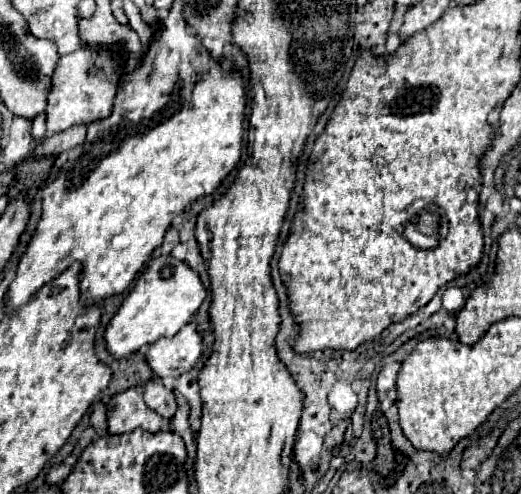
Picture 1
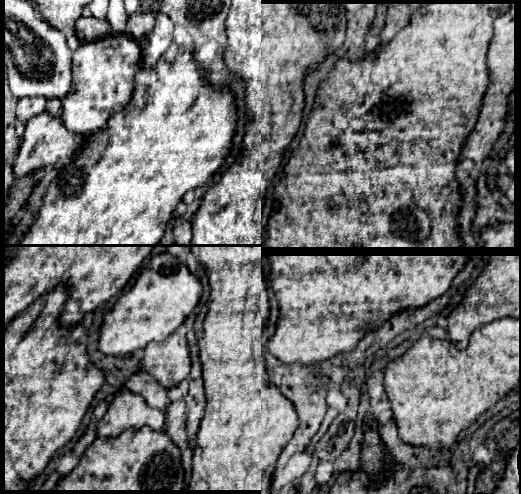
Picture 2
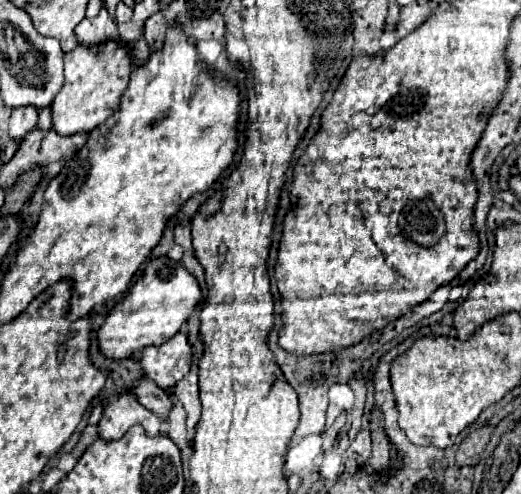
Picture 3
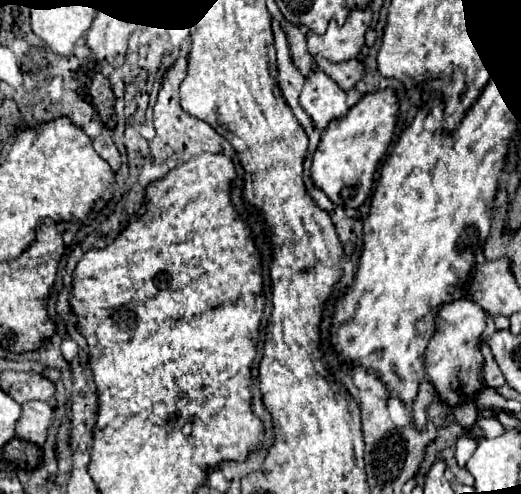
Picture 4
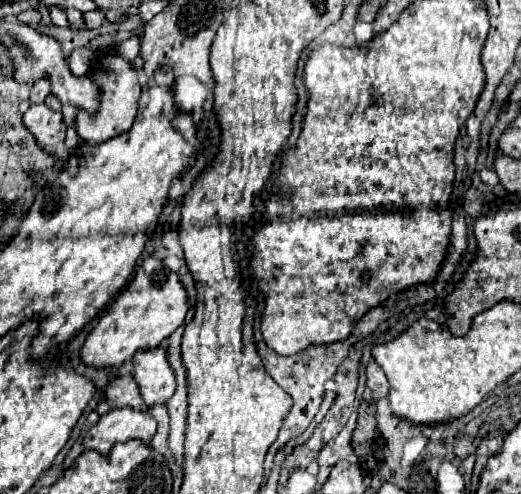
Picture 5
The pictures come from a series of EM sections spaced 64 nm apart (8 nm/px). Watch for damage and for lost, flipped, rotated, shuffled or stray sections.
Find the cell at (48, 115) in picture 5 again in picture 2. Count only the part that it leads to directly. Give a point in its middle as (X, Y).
(46, 142)

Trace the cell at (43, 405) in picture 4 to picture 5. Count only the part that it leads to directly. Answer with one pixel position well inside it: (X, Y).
(515, 143)

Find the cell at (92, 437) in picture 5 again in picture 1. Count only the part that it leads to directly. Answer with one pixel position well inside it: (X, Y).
(127, 412)

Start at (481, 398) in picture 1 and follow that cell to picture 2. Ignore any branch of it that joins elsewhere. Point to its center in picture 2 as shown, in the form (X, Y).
(436, 391)

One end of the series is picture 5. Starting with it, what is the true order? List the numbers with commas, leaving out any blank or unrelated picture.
5, 4, 2, 3, 1

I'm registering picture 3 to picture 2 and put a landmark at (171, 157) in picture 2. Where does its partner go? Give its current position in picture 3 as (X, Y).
(167, 161)

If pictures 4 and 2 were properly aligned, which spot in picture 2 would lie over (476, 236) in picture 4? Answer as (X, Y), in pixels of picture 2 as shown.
(55, 191)

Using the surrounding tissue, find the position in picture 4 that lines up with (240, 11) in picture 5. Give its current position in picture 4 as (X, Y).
(348, 467)

